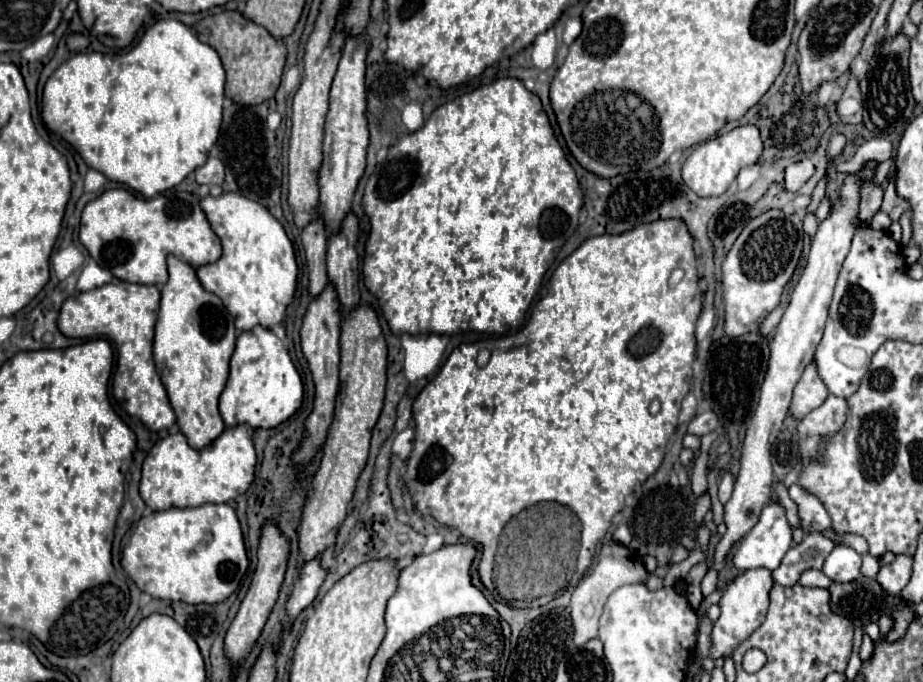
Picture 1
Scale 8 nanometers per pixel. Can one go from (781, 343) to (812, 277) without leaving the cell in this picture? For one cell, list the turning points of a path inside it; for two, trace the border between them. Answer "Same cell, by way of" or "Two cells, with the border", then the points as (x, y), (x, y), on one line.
Same cell, by way of (797, 314)

